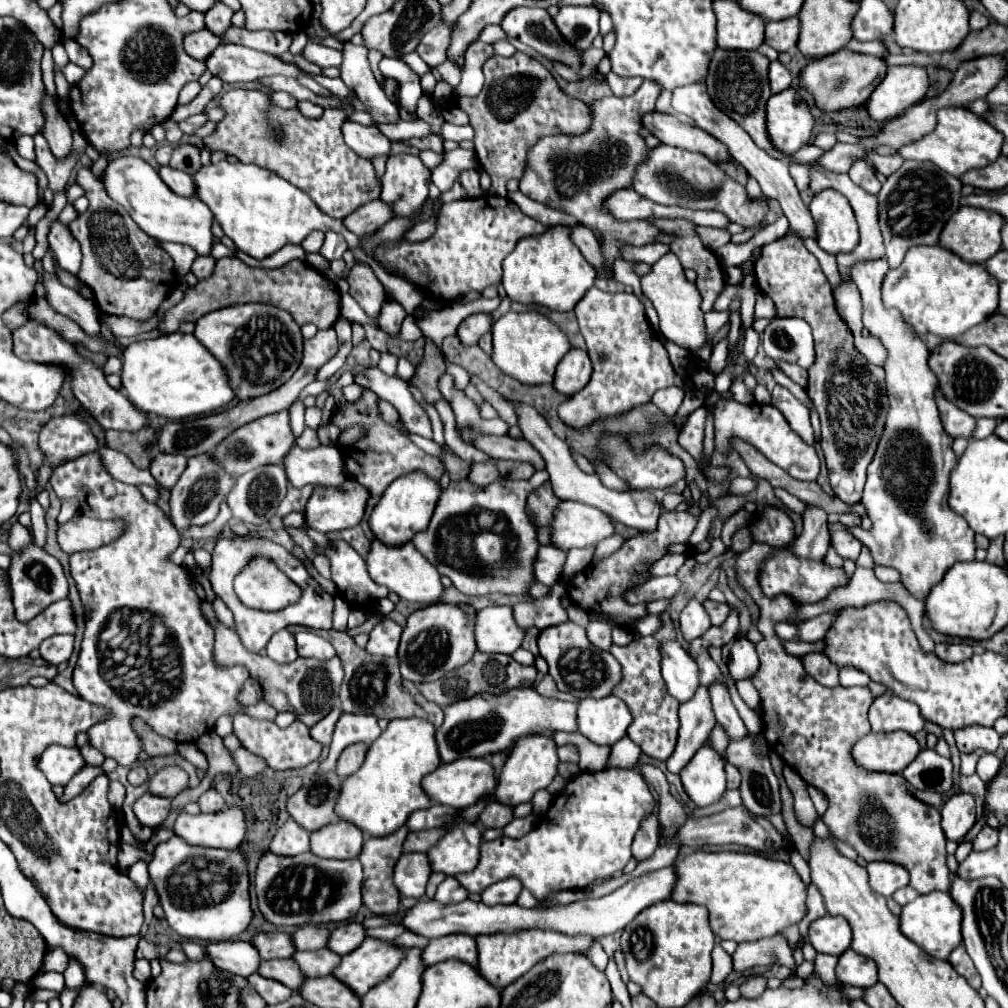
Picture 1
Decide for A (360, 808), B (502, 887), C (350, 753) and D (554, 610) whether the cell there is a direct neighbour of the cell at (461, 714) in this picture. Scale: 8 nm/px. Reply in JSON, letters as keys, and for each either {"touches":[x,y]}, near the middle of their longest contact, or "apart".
{"A":{"touches":[437,747]},"B":"apart","C":"apart","D":"apart"}

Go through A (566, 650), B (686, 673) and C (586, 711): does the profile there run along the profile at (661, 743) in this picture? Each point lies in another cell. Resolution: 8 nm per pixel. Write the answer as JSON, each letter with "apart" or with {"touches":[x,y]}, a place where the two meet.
{"A":{"touches":[620,669]},"B":{"touches":[662,676]},"C":{"touches":[627,708]}}

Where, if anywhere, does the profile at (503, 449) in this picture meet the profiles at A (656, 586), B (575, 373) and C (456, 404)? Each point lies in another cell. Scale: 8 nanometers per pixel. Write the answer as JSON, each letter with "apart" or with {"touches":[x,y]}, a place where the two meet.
{"A":"apart","B":"apart","C":{"touches":[489,434]}}

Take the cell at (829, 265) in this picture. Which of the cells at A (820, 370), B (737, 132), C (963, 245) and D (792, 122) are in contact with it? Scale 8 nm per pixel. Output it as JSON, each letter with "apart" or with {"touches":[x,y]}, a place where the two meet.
{"A":{"touches":[818,262]},"B":{"touches":[809,237]},"C":"apart","D":"apart"}

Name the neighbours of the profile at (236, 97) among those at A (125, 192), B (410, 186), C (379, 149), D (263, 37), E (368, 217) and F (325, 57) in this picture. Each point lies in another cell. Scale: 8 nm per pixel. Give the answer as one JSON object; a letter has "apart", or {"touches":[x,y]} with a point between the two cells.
{"A":"apart","B":{"touches":[380,189]},"C":{"touches":[350,147]},"D":"apart","E":{"touches":[360,205]},"F":"apart"}

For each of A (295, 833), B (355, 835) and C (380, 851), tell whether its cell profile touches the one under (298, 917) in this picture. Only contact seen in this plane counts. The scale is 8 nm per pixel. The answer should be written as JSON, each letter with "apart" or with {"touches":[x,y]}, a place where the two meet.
{"A":{"touches":[287,855]},"B":{"touches":[331,858]},"C":{"touches":[361,880]}}

